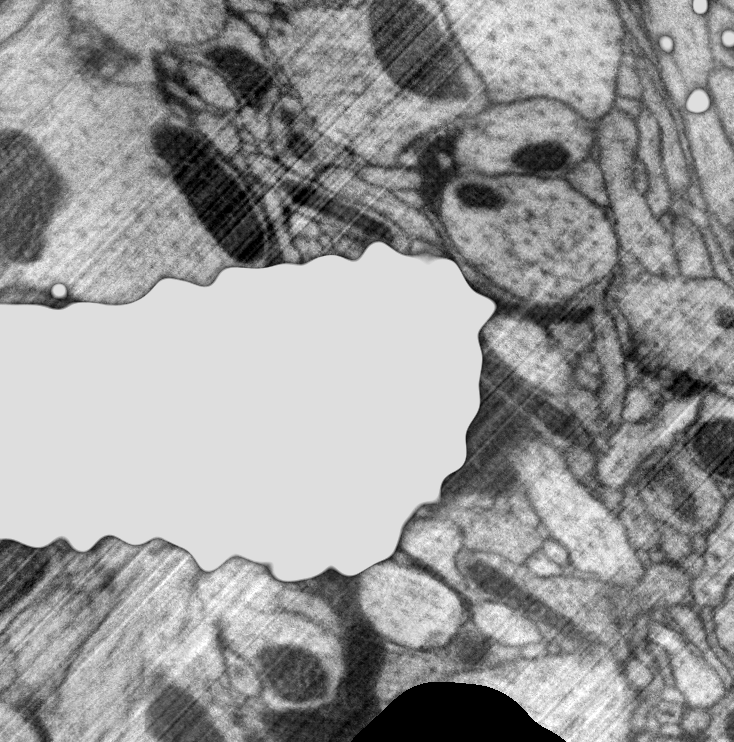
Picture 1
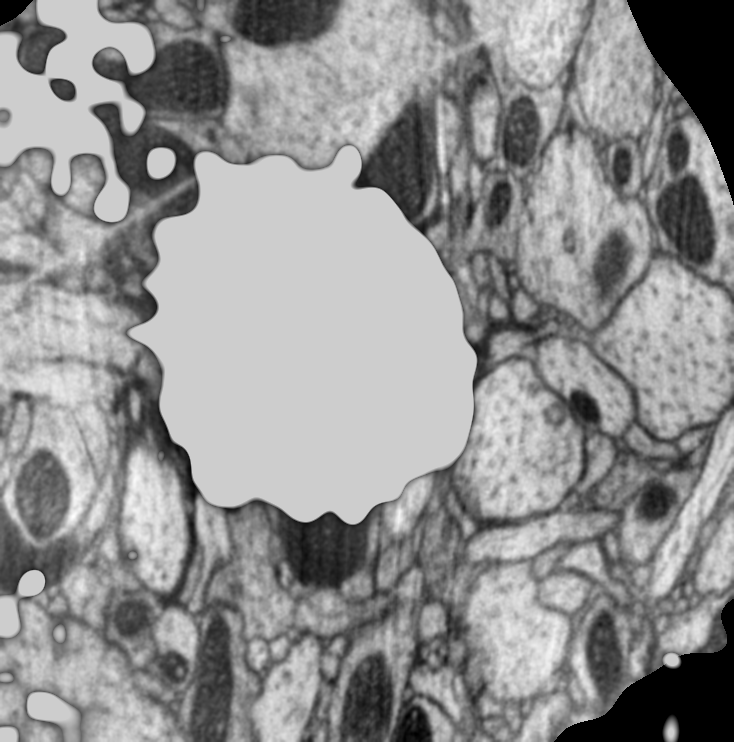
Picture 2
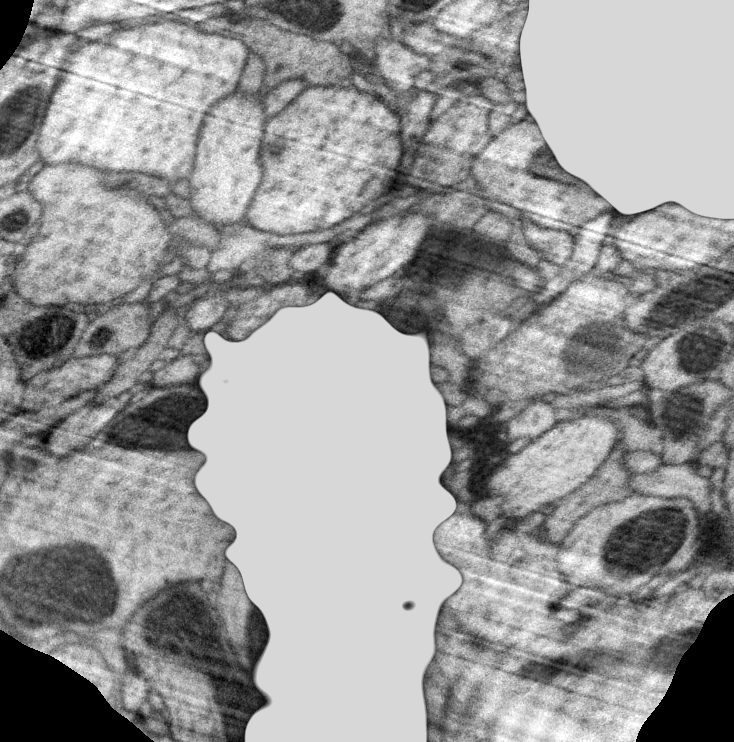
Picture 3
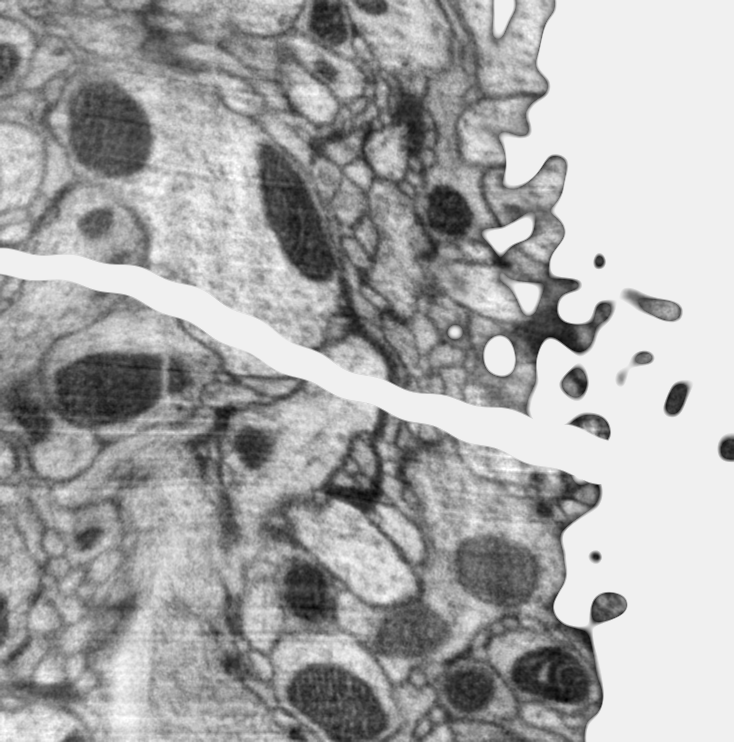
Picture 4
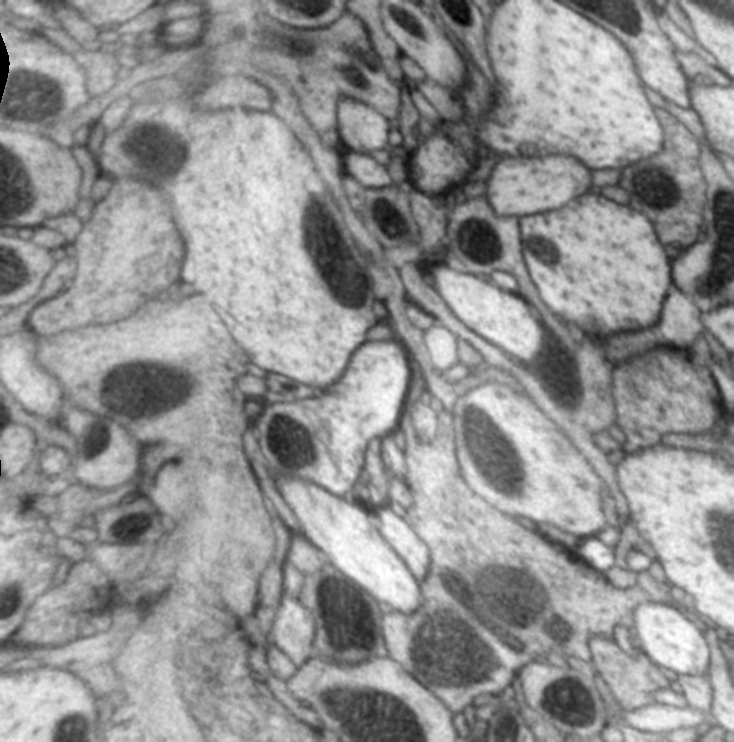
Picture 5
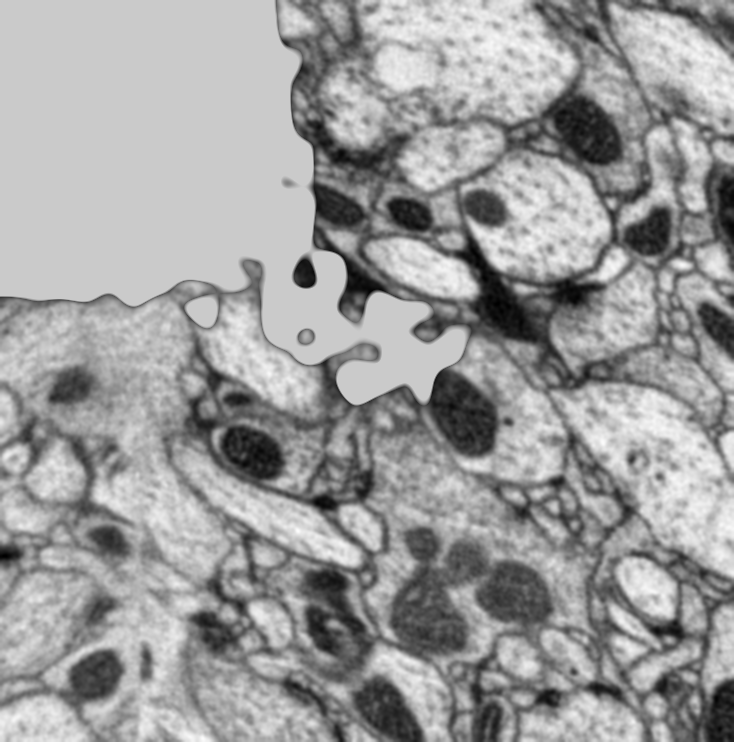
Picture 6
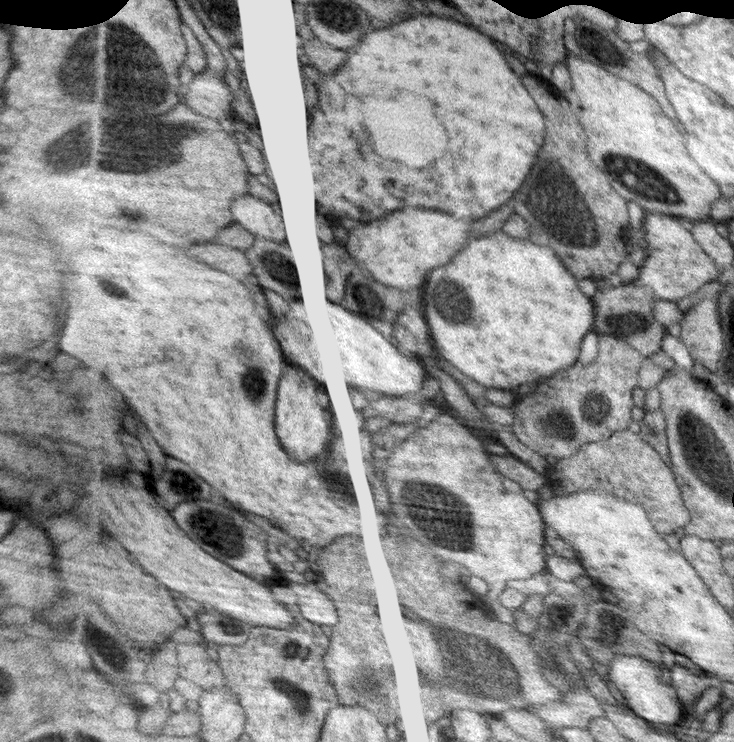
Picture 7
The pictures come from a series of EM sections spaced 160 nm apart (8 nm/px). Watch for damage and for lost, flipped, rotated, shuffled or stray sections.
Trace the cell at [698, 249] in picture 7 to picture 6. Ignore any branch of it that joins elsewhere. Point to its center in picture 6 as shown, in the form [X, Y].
[696, 152]

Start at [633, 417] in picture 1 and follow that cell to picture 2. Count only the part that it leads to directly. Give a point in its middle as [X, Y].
[433, 620]

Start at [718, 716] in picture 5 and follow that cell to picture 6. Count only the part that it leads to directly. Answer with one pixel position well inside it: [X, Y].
[694, 621]

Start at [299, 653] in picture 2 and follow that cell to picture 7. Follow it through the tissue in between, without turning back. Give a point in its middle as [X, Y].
[648, 685]

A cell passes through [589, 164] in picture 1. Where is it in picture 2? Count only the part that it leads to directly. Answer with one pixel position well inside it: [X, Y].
[602, 452]

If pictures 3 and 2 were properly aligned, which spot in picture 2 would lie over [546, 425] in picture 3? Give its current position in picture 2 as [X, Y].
[189, 515]

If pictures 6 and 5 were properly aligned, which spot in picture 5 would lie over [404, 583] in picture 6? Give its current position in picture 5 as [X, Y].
[440, 617]

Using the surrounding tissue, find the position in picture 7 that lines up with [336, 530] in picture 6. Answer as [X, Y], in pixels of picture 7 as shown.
[289, 602]

